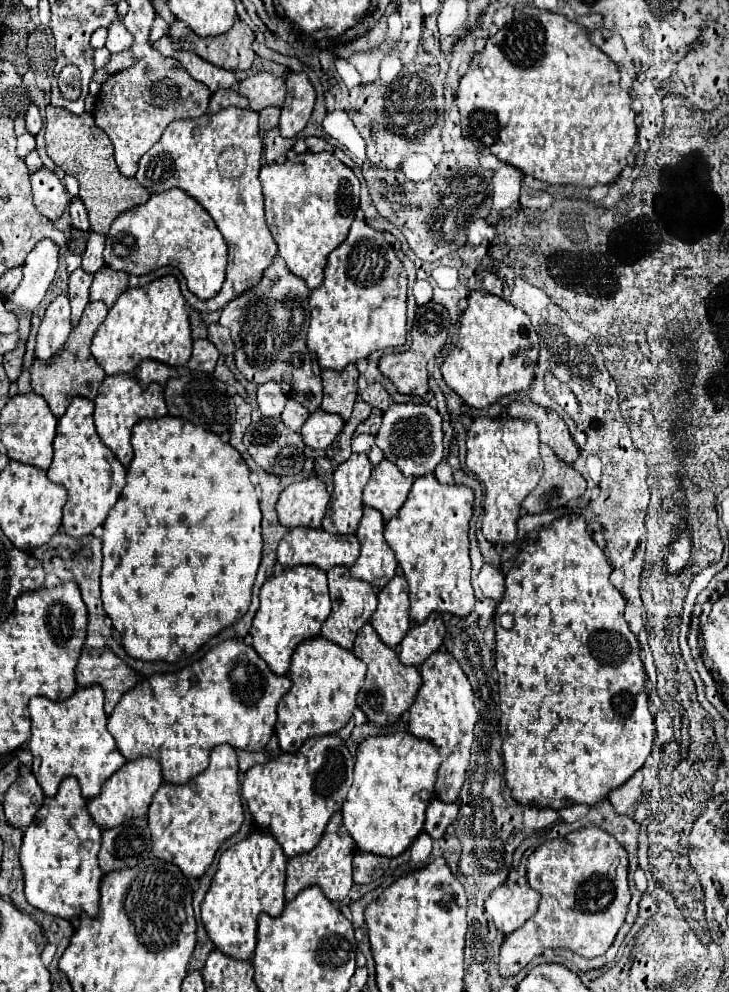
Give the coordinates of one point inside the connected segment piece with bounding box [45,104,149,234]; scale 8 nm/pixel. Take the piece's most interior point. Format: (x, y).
(74, 143)

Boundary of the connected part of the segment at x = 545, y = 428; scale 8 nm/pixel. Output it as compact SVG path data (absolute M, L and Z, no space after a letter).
M515 400L507 406L507 414L533 420L539 428L541 442L549 444L563 462L573 464L577 460L579 446L573 442L565 420L555 410L547 410L531 400Z

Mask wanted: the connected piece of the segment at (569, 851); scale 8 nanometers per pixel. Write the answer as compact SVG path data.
M585 826L563 838L555 838L541 844L527 858L527 880L529 886L541 896L539 908L531 920L527 920L521 928L505 936L499 958L501 976L517 974L523 966L527 966L547 948L567 948L583 958L595 958L609 950L619 928L625 922L627 906L631 900L627 886L627 852L623 846L619 846L615 838L611 838L611 834L603 832L599 826Z

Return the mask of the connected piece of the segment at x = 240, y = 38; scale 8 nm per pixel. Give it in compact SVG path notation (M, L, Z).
M175 20L173 24L169 24L167 38L173 40L173 48L175 48L175 50L195 52L195 54L201 56L203 60L207 60L207 62L211 62L213 66L223 68L223 70L233 70L233 72L237 72L237 70L249 70L249 68L253 66L253 60L255 60L255 52L253 52L253 48L251 48L251 44L253 44L253 40L255 40L255 34L253 34L253 30L251 30L245 22L241 22L241 20L237 20L237 22L233 24L233 28L227 30L225 34L221 34L221 36L209 36L209 38L197 36L195 32L187 30L187 28L183 26L183 22Z

